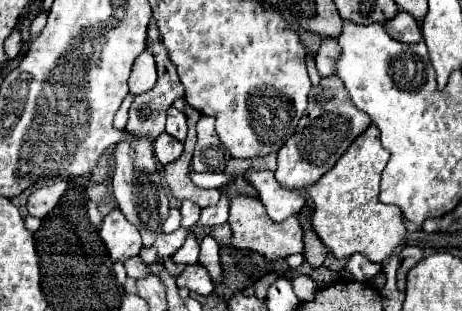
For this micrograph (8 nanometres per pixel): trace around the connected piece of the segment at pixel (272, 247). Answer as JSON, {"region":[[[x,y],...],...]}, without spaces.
{"region":[[[238,194],[230,202],[228,226],[232,230],[232,246],[234,248],[254,250],[254,252],[258,252],[258,254],[262,254],[270,260],[286,258],[290,254],[300,254],[304,250],[304,236],[302,236],[302,228],[300,228],[300,222],[298,222],[296,216],[290,216],[290,220],[276,224],[266,216],[262,202],[256,200],[256,198],[250,198],[246,194]]]}

